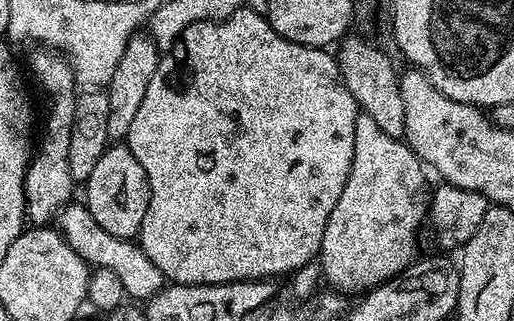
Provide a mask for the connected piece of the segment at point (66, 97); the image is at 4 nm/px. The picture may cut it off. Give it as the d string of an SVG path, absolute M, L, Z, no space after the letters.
M35 49L31 55L31 75L47 98L47 120L43 123L43 136L38 136L37 146L27 165L25 177L26 222L47 225L58 216L59 210L72 202L71 190L77 187L69 173L69 136L73 134L73 113L77 84L67 56L54 49Z

